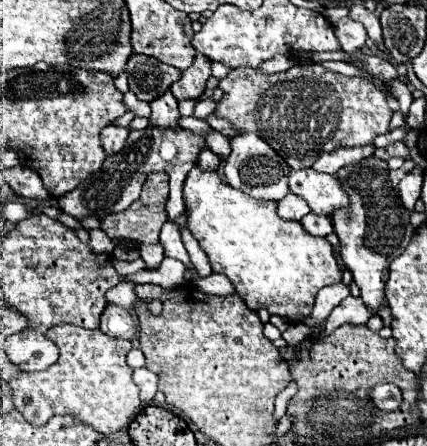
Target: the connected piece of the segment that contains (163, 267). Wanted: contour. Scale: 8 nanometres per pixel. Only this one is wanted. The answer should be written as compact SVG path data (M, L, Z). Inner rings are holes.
M164 257L164 261L160 263L160 267L156 271L138 271L134 275L122 277L122 281L134 283L134 285L154 283L154 285L160 285L164 289L174 289L174 287L184 283L184 271L186 271L186 267L178 259Z

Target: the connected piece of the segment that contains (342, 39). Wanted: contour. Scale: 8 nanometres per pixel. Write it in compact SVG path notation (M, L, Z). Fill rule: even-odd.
M350 17L340 19L336 23L334 31L336 31L336 37L338 37L338 43L340 43L342 51L346 51L346 53L354 53L354 51L362 49L366 39L368 39L364 25L354 21L354 19L350 19Z

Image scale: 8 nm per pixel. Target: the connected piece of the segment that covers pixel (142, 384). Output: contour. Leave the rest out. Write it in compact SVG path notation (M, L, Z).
M142 367L134 371L134 383L140 387L140 399L144 403L150 403L158 391L158 377L146 367Z

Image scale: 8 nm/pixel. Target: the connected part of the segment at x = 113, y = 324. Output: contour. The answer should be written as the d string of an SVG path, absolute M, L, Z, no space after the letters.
M108 305L100 317L100 331L110 335L110 337L120 337L120 339L134 339L136 335L136 325L132 321L132 315L128 309L120 305Z

